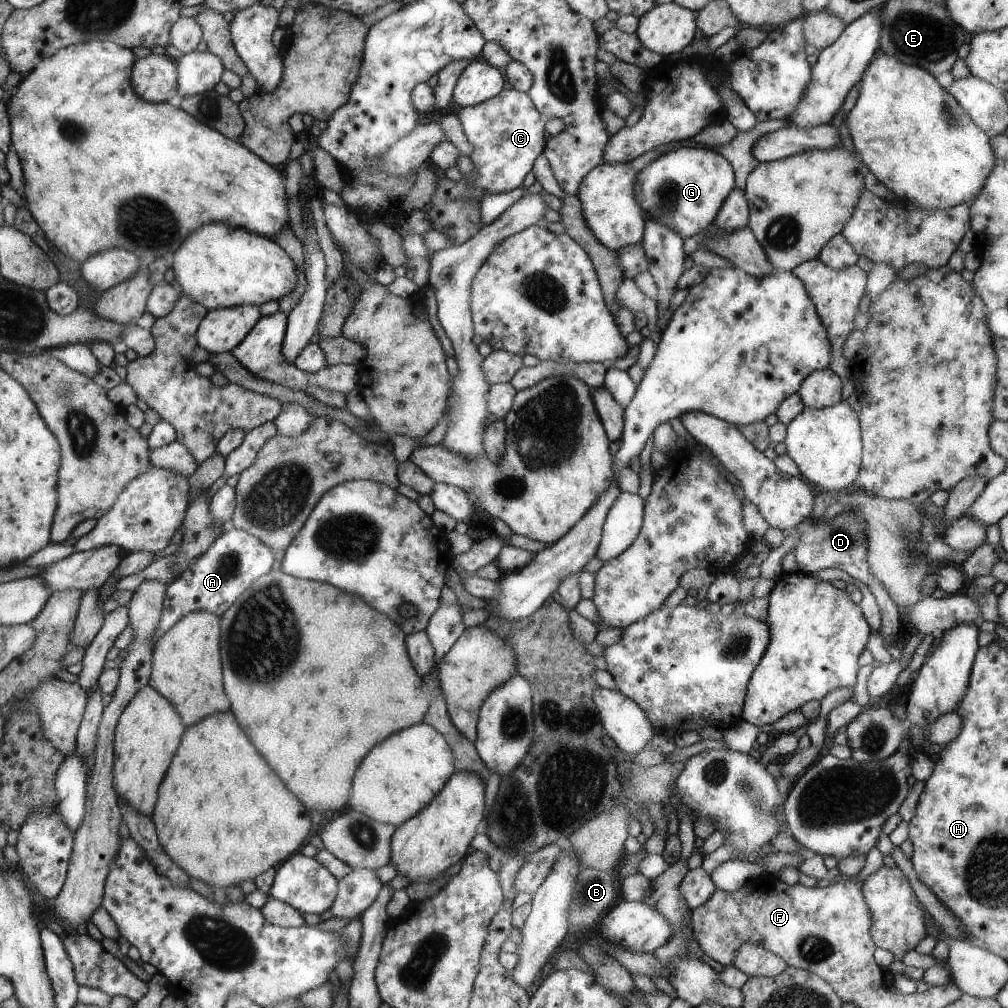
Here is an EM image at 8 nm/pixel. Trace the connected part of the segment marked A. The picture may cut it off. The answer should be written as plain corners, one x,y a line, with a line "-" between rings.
227,528
223,534
219,534
217,540
203,552
195,562
191,562
191,568
185,568
171,584
166,585
165,602
163,603
163,614
159,620
159,628
151,636
151,644
163,636
170,628
187,615
187,612
195,610
207,610
215,616
225,613
225,610
233,604
235,598
259,576
271,571
275,562
275,553
267,548
258,537
247,534
247,532

